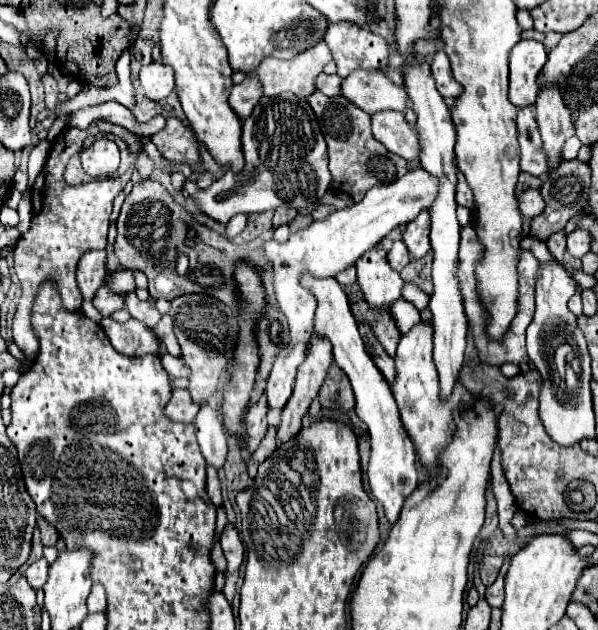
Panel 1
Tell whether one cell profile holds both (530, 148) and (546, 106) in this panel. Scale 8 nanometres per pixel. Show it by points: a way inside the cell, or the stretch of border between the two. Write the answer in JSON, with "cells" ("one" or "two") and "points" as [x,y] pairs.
{"cells":"two","points":[[534,105],[535,120],[537,121],[537,126],[543,141],[543,150],[545,156],[547,157],[548,173]]}

